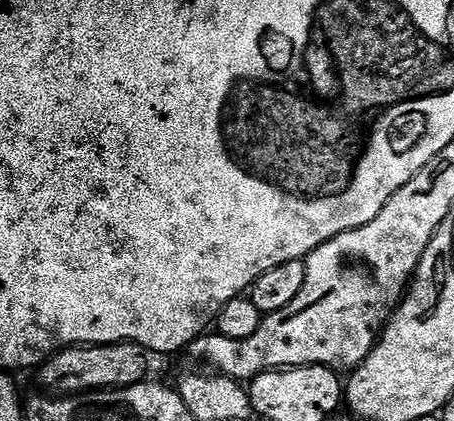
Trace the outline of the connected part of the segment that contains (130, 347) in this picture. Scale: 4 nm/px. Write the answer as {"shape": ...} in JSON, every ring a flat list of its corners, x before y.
{"shape":[[114,342,108,346,68,346,48,358,38,371,44,391,55,396,82,396,97,390,120,390,144,381,149,351,135,342]]}

